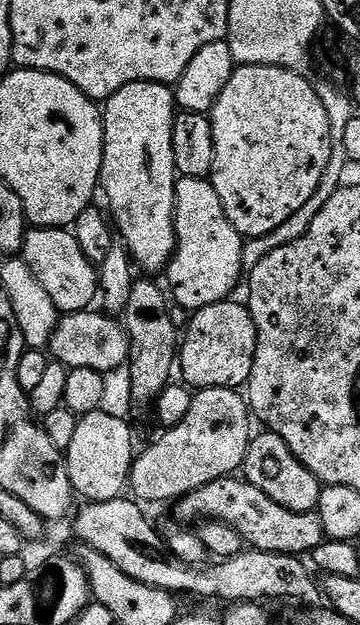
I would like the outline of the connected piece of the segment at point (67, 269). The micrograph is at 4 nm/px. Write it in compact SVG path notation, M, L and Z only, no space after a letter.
M37 226L29 229L24 241L23 265L34 272L34 280L42 284L42 289L54 300L61 315L77 314L79 310L89 309L98 298L100 280L97 267L78 248L75 233L68 228L49 228Z

